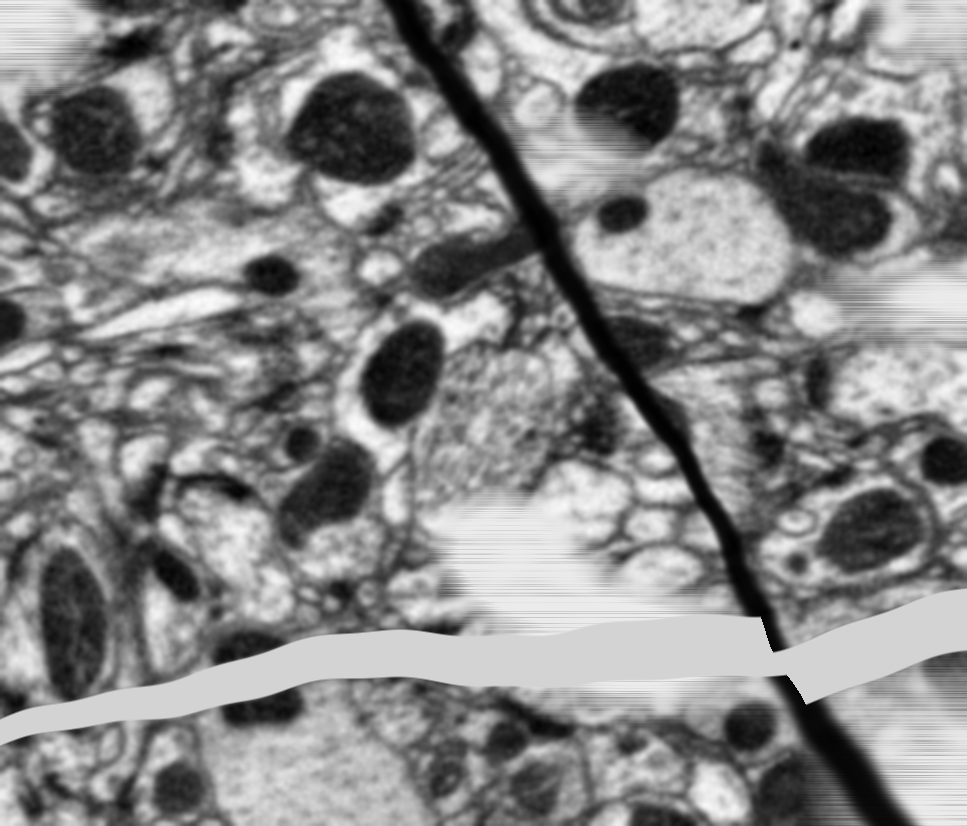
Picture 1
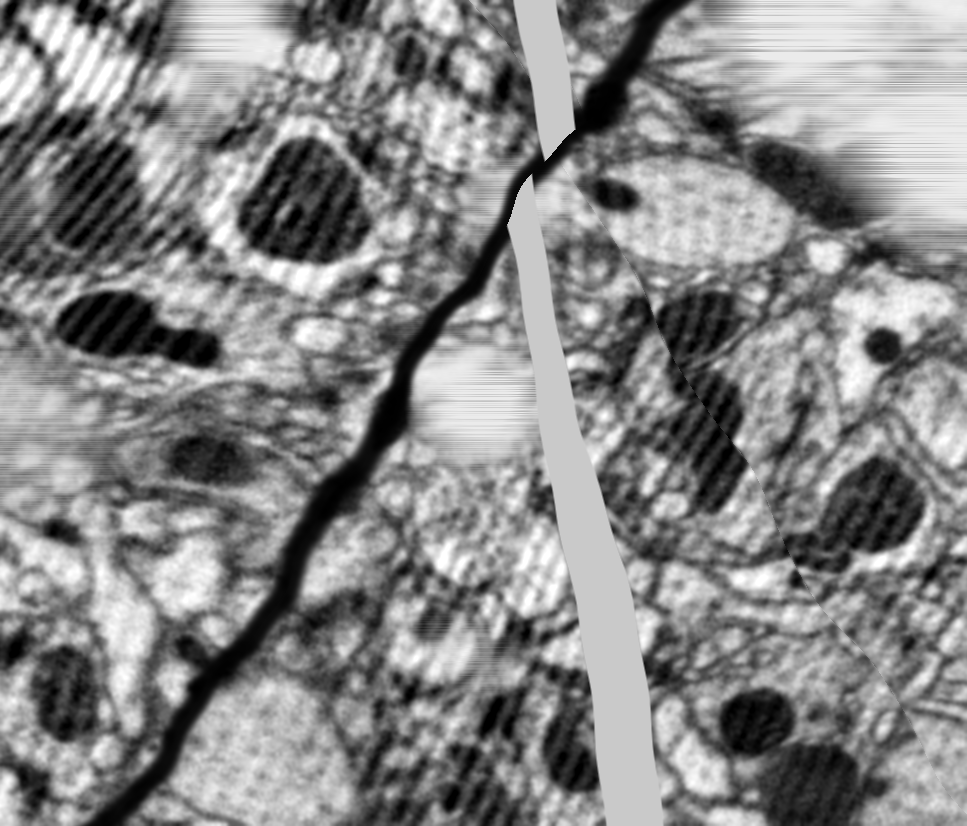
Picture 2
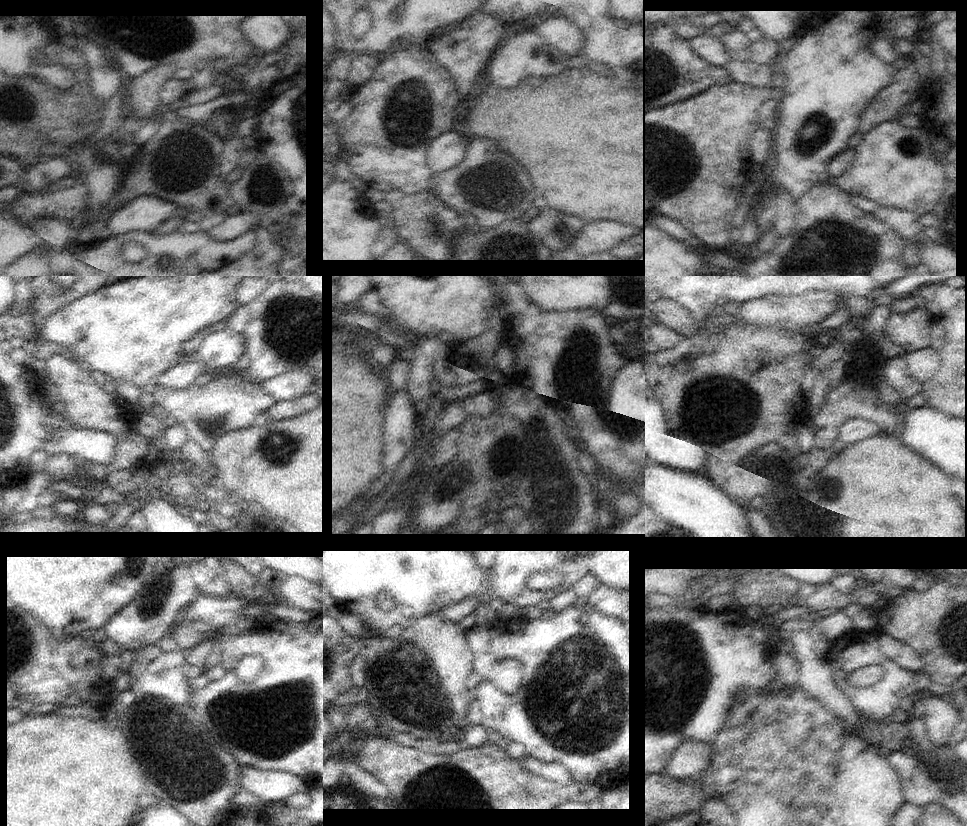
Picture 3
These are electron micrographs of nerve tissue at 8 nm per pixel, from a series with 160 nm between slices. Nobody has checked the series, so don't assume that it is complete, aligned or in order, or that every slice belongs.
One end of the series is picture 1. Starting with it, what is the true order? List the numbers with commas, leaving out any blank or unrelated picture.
1, 2, 3

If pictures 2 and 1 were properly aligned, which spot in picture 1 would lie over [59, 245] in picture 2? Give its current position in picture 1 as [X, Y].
[79, 180]

